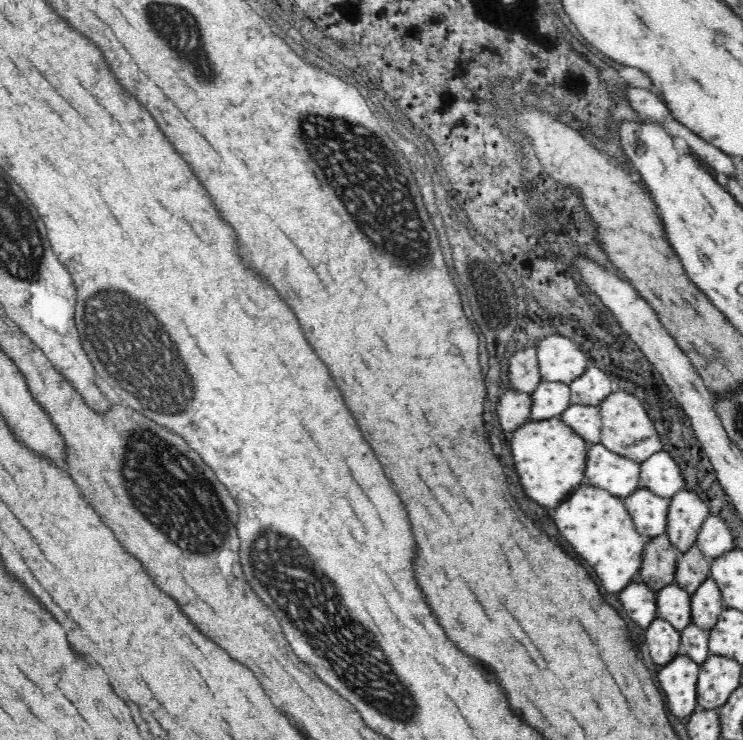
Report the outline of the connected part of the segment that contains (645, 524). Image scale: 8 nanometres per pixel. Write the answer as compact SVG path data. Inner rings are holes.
M641 487L624 501L637 531L644 538L650 540L666 534L669 499Z

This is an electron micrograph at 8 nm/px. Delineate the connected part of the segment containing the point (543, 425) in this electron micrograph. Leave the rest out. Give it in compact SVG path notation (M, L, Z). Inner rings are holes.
M559 417L538 422L529 421L522 425L522 428L512 432L514 438L510 440L510 448L514 452L514 462L520 474L520 482L526 490L526 494L538 502L540 506L546 508L556 508L566 501L567 497L575 491L576 488L586 482L586 460L588 460L588 442L584 440L574 429L570 428Z

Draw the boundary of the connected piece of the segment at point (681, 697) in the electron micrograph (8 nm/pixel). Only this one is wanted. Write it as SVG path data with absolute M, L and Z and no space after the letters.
M681 653L659 671L660 686L666 694L668 708L676 718L688 720L699 709L697 682L700 671L701 665Z

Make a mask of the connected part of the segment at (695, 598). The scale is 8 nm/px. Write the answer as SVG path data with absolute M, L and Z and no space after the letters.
M711 577L696 591L691 596L693 624L709 634L718 622L719 614L726 608L723 606L721 590Z

